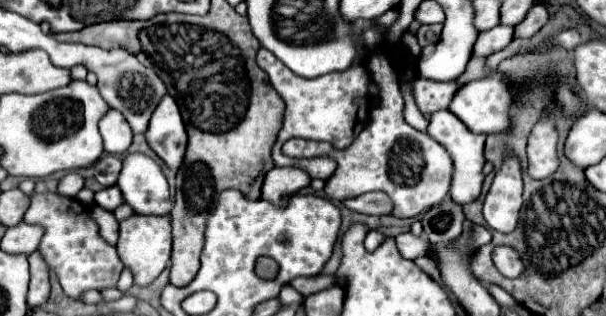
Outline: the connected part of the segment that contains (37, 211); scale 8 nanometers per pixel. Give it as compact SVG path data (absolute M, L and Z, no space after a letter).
M35 193L31 195L31 207L25 213L27 223L39 223L45 227L45 235L39 243L39 251L47 259L51 271L57 273L59 283L67 297L81 299L89 289L109 289L117 287L123 263L117 249L111 247L101 235L97 221L89 215L89 209L77 199L65 197L61 193Z

